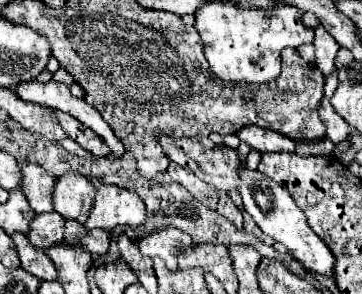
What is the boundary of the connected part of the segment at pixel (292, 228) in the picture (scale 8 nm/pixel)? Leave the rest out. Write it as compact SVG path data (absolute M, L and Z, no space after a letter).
M243 167L239 171L239 177L241 177L241 185L239 185L239 195L243 199L243 207L245 211L253 217L253 221L259 225L259 229L273 237L275 241L283 243L287 247L287 251L297 259L301 261L301 265L309 271L317 271L317 273L323 273L327 277L333 277L333 265L335 265L335 259L333 259L333 253L329 251L329 247L325 247L325 243L321 243L321 239L317 239L317 235L309 229L307 225L307 217L305 213L295 205L293 197L275 181L271 181L267 175L259 173L259 171L251 171L247 167Z

